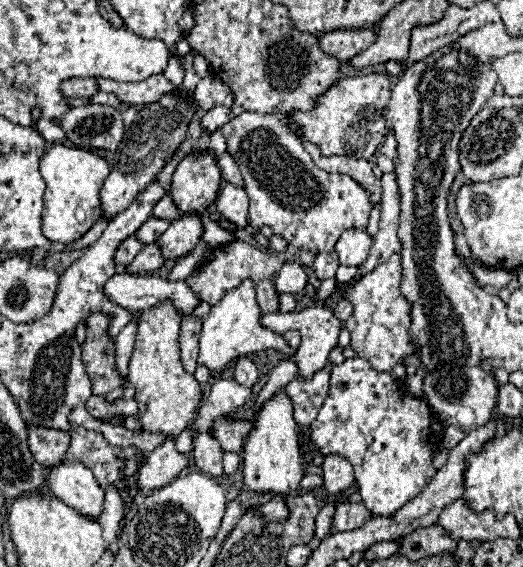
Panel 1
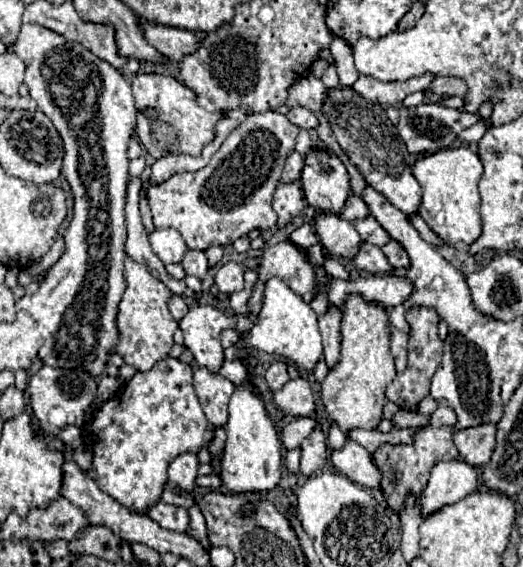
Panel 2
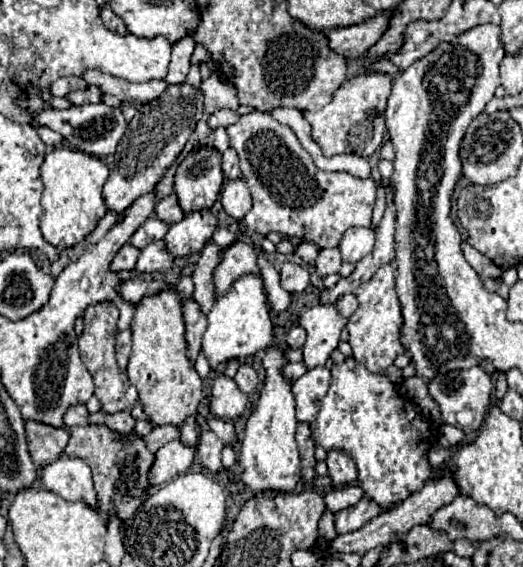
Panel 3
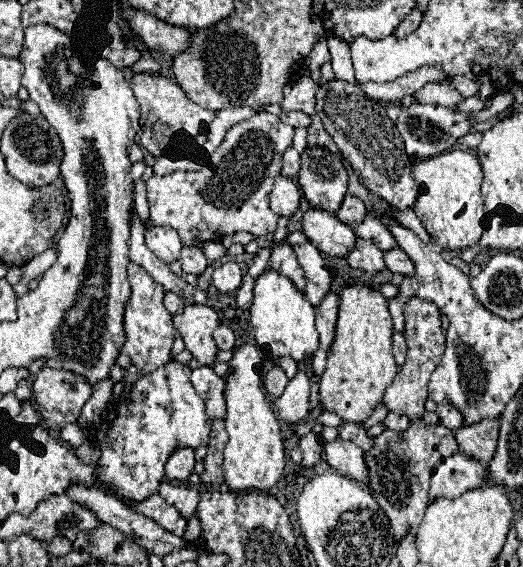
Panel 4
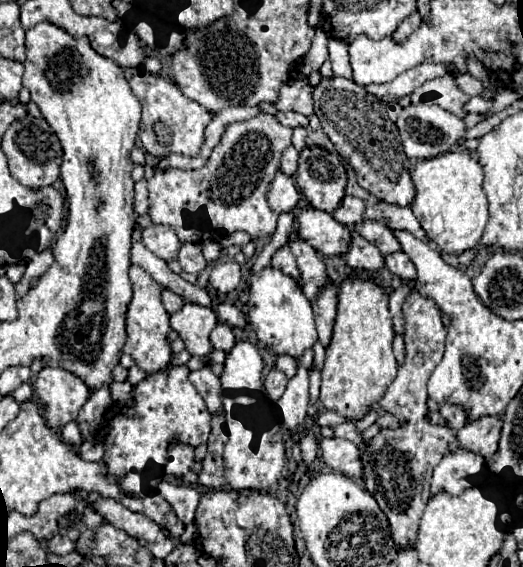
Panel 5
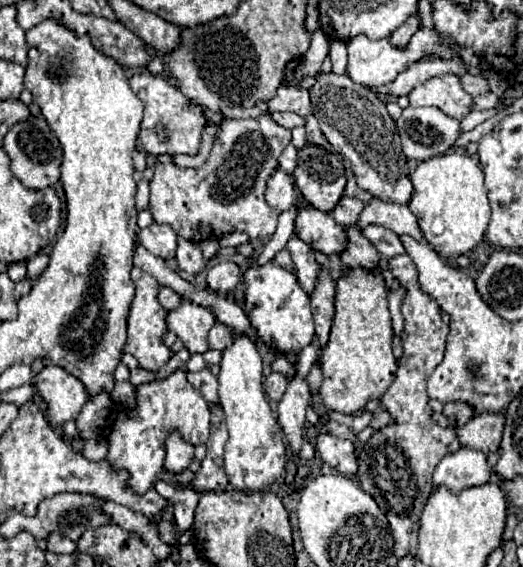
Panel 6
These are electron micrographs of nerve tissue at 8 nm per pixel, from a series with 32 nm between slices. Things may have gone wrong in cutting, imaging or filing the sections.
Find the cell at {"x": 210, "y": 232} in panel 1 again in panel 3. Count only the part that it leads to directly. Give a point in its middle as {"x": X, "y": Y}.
{"x": 222, "y": 238}

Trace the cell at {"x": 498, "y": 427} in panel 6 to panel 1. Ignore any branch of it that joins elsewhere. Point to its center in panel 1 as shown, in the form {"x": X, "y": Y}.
{"x": 49, "y": 446}

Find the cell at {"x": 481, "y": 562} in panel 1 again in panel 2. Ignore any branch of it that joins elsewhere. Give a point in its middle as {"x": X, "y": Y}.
{"x": 19, "y": 563}

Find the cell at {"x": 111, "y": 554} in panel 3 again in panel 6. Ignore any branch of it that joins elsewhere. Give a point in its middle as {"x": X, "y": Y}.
{"x": 406, "y": 566}

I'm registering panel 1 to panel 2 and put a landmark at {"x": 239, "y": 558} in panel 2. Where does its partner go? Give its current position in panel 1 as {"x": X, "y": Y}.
{"x": 283, "y": 558}

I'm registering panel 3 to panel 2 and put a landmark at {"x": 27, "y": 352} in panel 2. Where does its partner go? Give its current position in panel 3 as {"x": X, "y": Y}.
{"x": 495, "y": 352}

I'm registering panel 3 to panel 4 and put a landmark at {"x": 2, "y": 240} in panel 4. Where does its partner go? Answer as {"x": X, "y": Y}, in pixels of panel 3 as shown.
{"x": 520, "y": 240}

